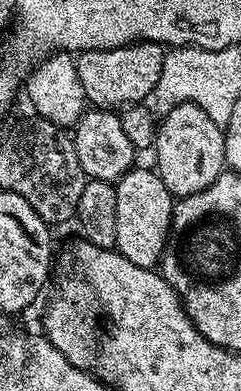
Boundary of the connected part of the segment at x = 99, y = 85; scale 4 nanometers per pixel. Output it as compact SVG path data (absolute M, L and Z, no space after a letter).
M139 40L136 44L125 44L121 48L111 50L91 50L82 52L76 57L79 82L83 82L83 94L86 101L93 108L106 110L120 110L130 104L148 101L153 95L155 86L159 82L159 74L163 74L163 62L166 49L160 44L152 44L146 40Z

